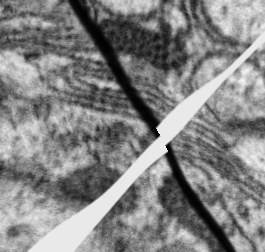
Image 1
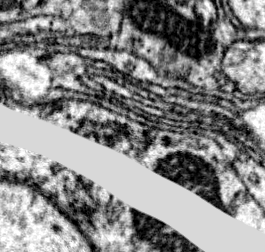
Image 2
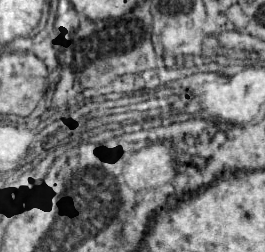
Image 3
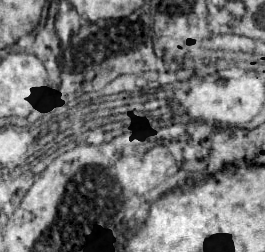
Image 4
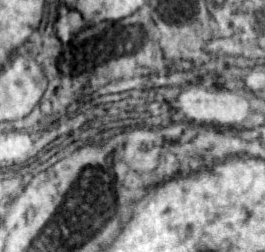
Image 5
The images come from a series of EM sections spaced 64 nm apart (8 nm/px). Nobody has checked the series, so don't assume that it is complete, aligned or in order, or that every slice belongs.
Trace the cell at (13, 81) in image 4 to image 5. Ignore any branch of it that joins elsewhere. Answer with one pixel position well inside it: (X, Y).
(18, 92)

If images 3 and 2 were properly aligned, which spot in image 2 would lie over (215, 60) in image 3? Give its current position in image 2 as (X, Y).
(57, 44)

